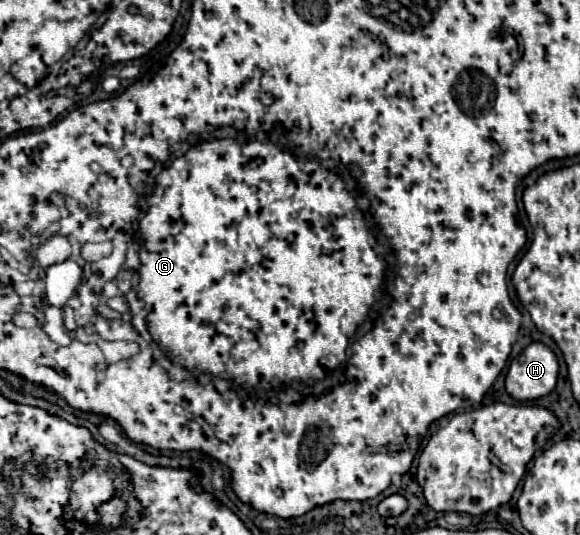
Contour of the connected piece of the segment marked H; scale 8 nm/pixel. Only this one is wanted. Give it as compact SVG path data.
M531 343L517 359L511 361L505 377L505 389L519 401L533 401L555 389L557 375L557 355L543 343Z

